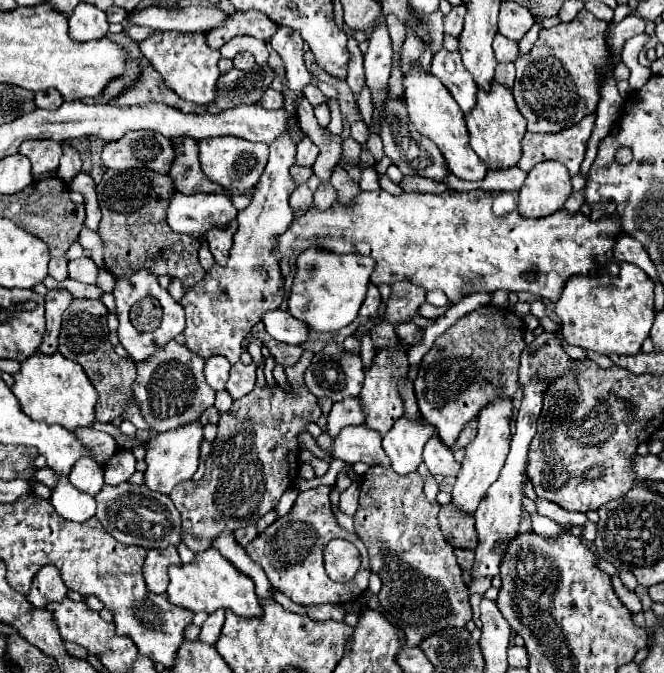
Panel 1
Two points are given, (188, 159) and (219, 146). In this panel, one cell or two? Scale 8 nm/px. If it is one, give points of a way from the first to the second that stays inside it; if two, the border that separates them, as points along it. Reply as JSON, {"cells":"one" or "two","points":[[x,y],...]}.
{"cells":"two","points":[[198,142],[199,160],[204,175],[210,181],[222,184],[222,187],[229,190],[232,195]]}

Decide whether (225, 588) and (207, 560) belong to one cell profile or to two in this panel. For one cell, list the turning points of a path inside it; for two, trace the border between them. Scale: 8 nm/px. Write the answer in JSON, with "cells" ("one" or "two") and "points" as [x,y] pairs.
{"cells":"one","points":[[209,576]]}

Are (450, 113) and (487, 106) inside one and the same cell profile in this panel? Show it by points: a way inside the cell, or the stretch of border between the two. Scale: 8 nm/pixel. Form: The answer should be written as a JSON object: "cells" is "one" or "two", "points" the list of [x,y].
{"cells":"two","points":[[465,114],[464,119],[469,133],[470,147],[480,157],[483,164],[486,164],[489,170]]}

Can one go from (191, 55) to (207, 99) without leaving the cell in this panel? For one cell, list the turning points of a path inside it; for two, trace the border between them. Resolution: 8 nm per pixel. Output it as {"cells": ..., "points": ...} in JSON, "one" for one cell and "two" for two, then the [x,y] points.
{"cells":"one","points":[[209,80]]}

